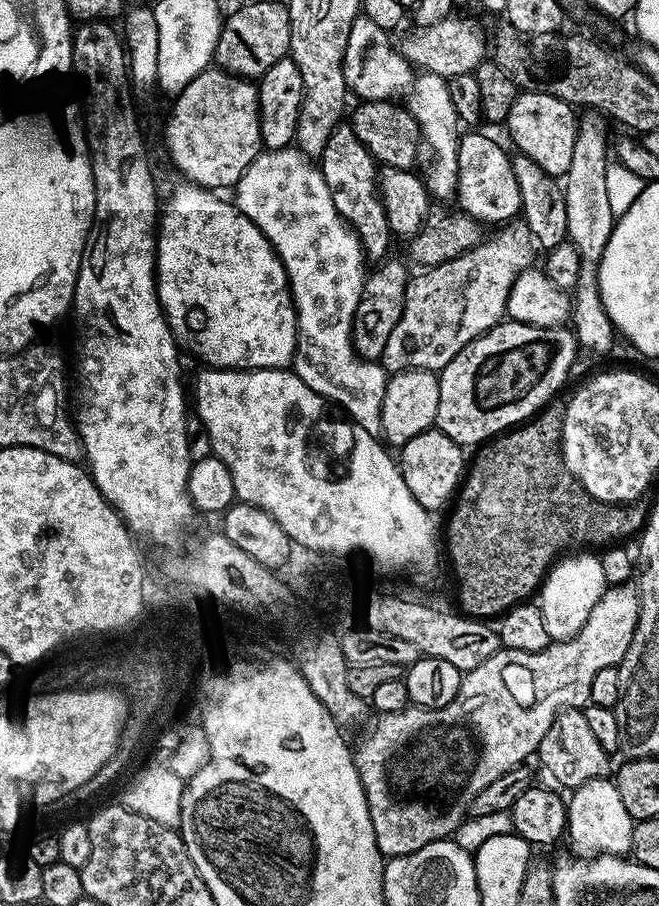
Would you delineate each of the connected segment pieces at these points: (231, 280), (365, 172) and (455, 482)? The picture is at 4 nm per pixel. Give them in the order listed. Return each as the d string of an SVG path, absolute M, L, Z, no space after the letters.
M180 182L180 185L173 190L168 196L168 201L163 201L162 215L158 220L158 235L156 238L156 293L160 299L160 306L164 309L164 318L168 322L168 327L172 330L172 335L176 338L176 343L185 353L193 352L200 360L205 360L205 365L213 368L223 368L225 370L248 370L254 368L283 368L287 369L291 365L293 355L296 350L296 310L292 306L292 294L288 291L288 275L286 270L282 266L279 256L276 255L276 251L272 249L272 243L267 240L262 234L262 230L258 230L258 226L254 226L254 222L250 222L250 218L246 218L246 214L242 214L235 203L229 202L228 204L224 200L219 200L215 191L207 188L199 188L196 184L191 182Z
M341 122L338 125L334 134L330 134L330 142L326 142L326 150L318 160L320 173L326 178L326 186L330 186L330 198L334 198L334 206L341 218L356 231L365 257L372 262L383 261L389 255L388 247L394 243L394 237L380 201L378 165L370 150L358 142L358 134L354 134L351 123Z
M435 426L426 429L422 434L414 434L414 438L399 445L398 463L402 478L406 486L410 486L410 494L418 498L418 502L427 512L439 514L444 507L445 511L453 503L466 472L464 452L465 449L456 444L454 438L442 434L442 430Z

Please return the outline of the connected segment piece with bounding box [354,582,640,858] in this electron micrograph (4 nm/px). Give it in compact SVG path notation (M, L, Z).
M627 582L625 584L609 586L605 588L602 598L598 598L594 610L590 610L590 618L586 618L586 626L582 626L582 630L574 638L555 641L549 644L547 648L537 652L510 650L509 648L501 647L500 651L494 653L490 658L486 658L486 662L482 662L482 666L463 673L458 694L454 694L454 702L446 702L446 706L441 708L409 706L403 708L401 712L395 712L394 714L377 715L375 717L377 720L374 721L375 719L373 719L363 729L363 731L365 730L364 737L357 744L354 744L354 759L356 769L360 775L360 781L364 787L364 793L366 794L366 802L370 810L370 822L374 822L374 834L376 835L376 845L380 855L385 858L391 858L414 854L418 850L422 850L422 846L426 846L430 842L449 839L469 815L474 798L478 798L478 794L482 794L482 790L486 790L486 786L490 786L490 782L502 778L502 774L506 774L506 770L525 763L529 759L527 756L535 757L537 755L542 738L546 738L546 730L550 730L550 726L561 712L565 710L580 710L583 709L585 704L589 703L590 686L593 685L594 678L598 675L598 670L615 668L622 662L622 658L630 646L630 638L634 638L634 630L638 626L639 613L640 594L631 583Z

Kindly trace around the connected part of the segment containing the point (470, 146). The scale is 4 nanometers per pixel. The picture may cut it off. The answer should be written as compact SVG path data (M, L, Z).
M480 130L465 131L460 138L455 197L460 200L459 207L467 216L474 217L484 226L500 226L521 215L520 183L514 176L512 156L504 153L498 141L491 140L484 132L476 131Z

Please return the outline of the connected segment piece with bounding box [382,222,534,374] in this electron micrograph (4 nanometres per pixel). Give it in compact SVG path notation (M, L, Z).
M512 222L493 232L496 233L493 234L492 240L485 239L472 251L450 262L442 262L438 266L421 271L421 276L413 275L409 279L402 318L398 318L398 326L394 326L394 331L386 341L386 350L382 357L385 372L395 374L423 370L439 373L440 369L445 368L474 338L490 331L495 324L505 319L508 295L518 274L533 267L534 241L528 225L523 222Z

